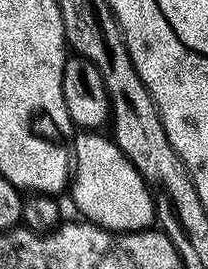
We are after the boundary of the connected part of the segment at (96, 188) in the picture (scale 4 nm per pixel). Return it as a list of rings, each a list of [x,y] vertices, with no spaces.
[[[83,130],[73,140],[73,175],[69,180],[69,193],[75,208],[88,224],[96,224],[107,232],[145,232],[156,223],[155,203],[151,189],[141,178],[139,171],[129,162],[127,155],[120,150],[110,135],[99,130]]]

